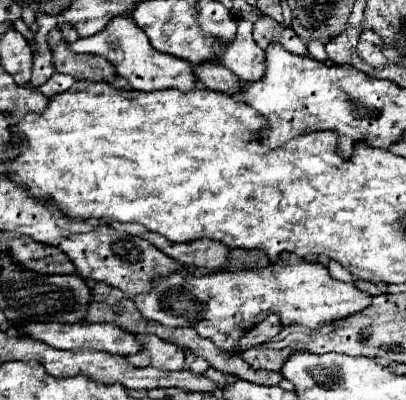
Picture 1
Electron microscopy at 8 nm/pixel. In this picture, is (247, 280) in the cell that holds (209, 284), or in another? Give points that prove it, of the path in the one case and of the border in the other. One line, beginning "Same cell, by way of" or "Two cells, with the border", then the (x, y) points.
Same cell, by way of (228, 284)

